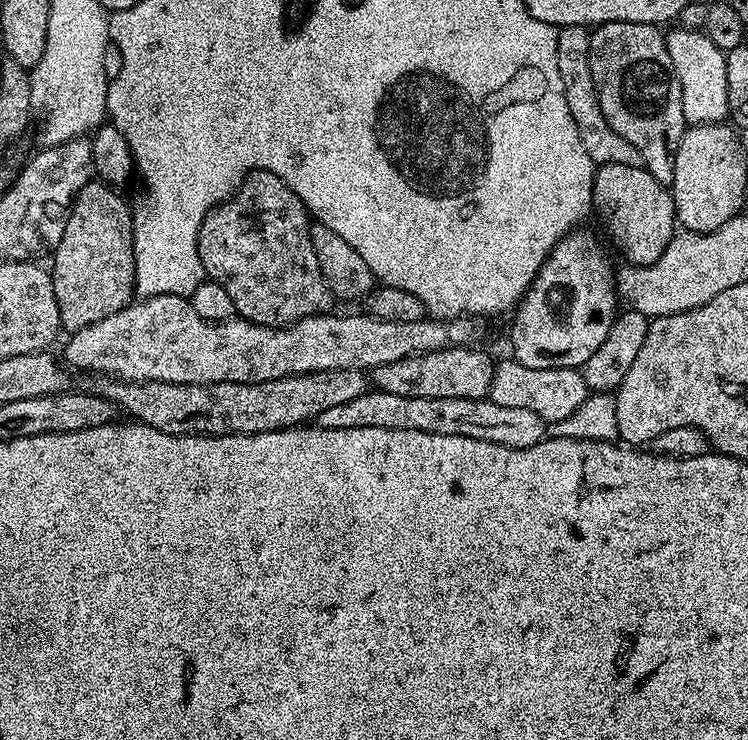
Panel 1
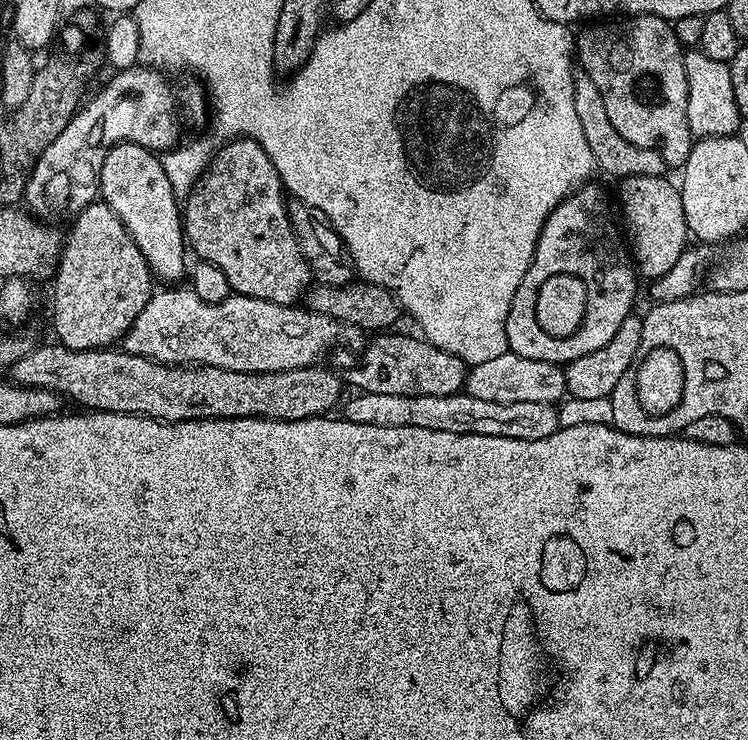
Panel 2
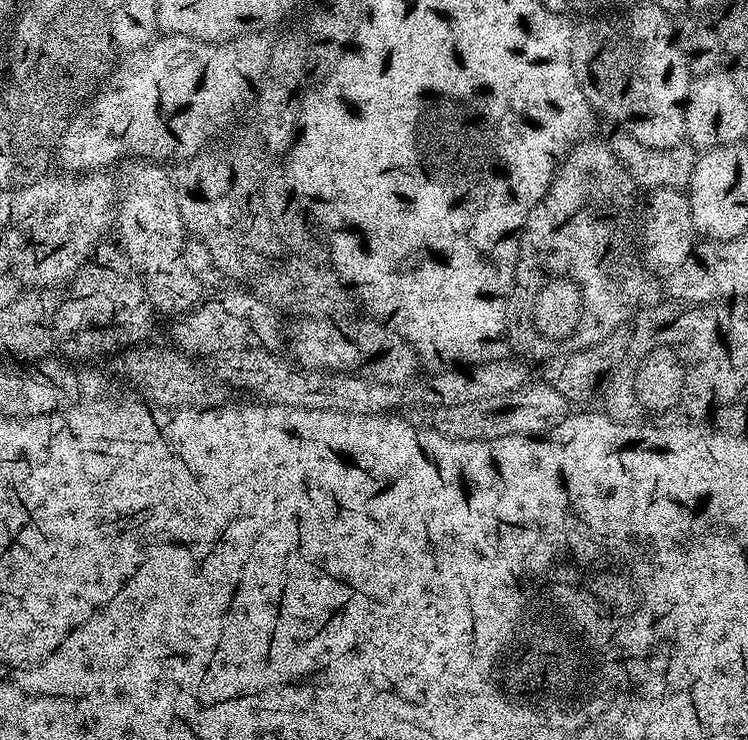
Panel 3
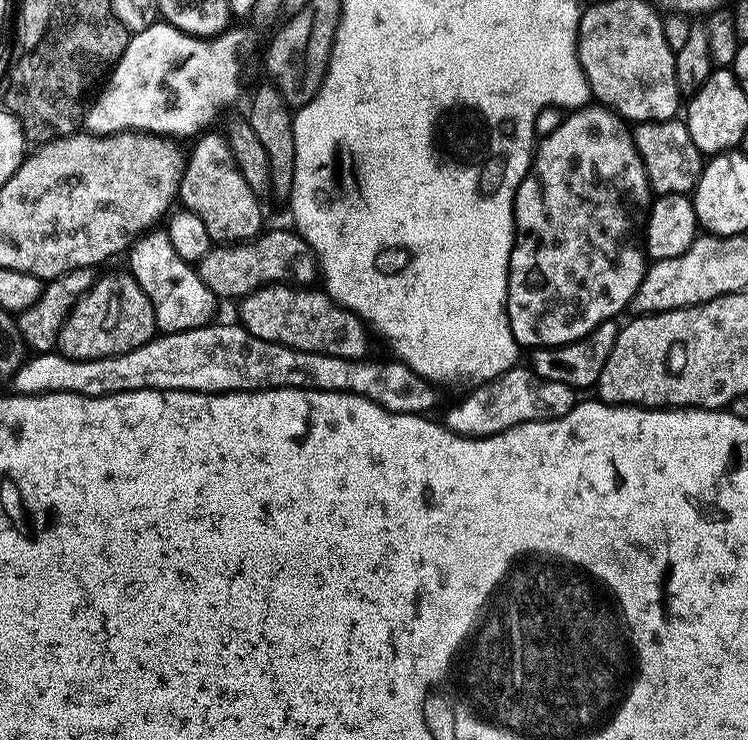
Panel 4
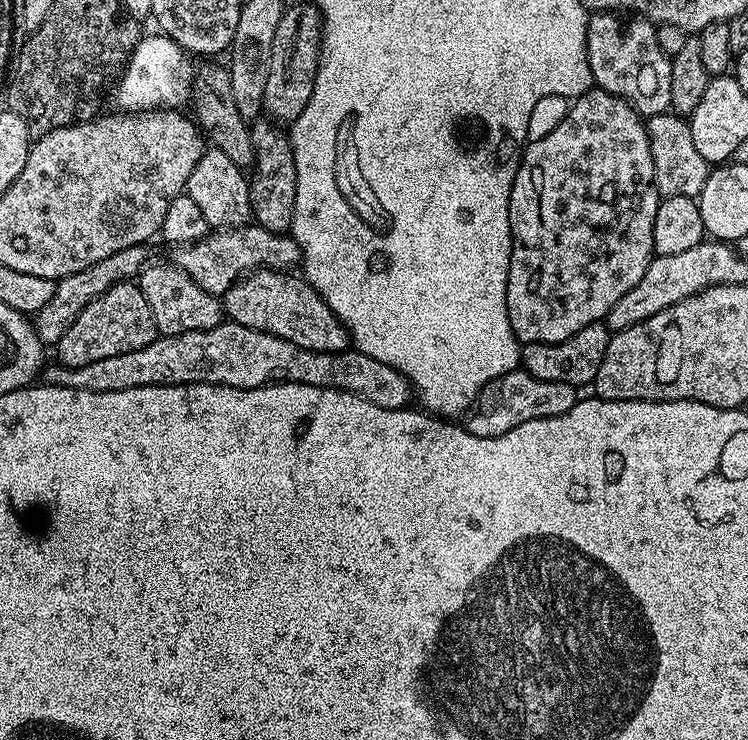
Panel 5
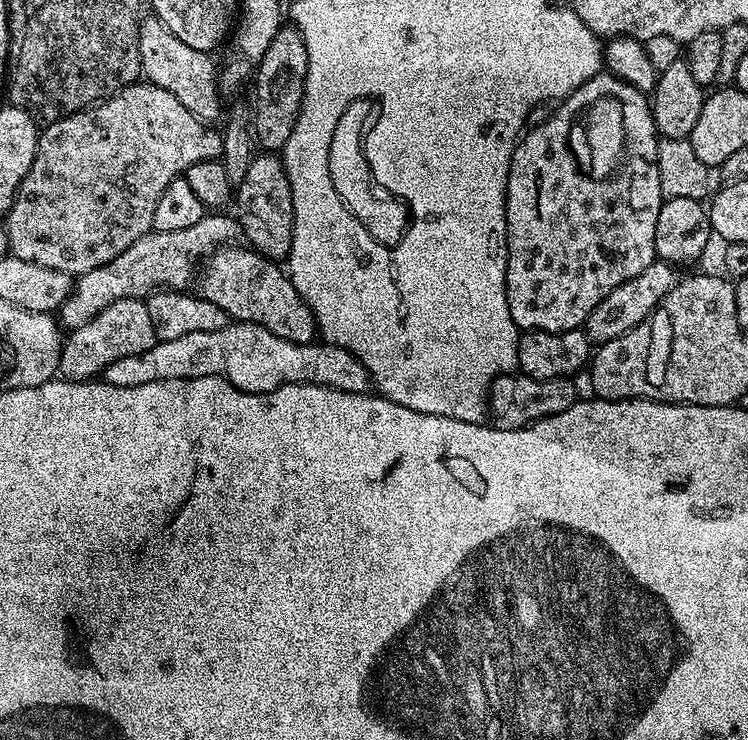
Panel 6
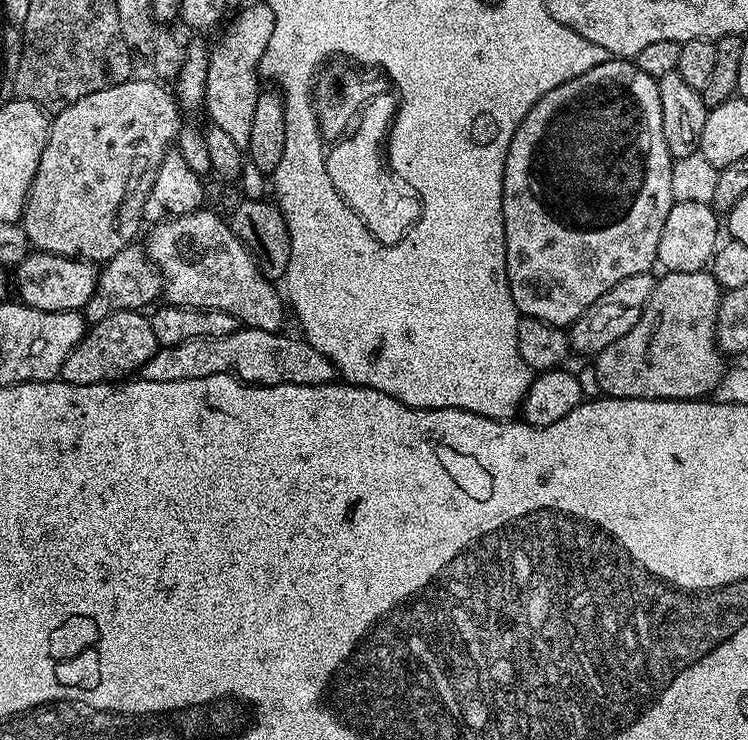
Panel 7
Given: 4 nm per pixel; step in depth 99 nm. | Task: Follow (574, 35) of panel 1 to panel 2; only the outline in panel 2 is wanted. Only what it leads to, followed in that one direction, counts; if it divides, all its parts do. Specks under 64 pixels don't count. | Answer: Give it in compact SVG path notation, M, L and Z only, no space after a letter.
M583 72L574 75L574 111L578 114L578 123L586 134L586 143L590 145L590 154L594 154L597 169L608 176L623 178L626 176L663 176L669 171L668 164L653 148L634 146L634 142L626 142L606 114L606 105L602 102L602 94L598 94L598 86L590 82L590 78Z

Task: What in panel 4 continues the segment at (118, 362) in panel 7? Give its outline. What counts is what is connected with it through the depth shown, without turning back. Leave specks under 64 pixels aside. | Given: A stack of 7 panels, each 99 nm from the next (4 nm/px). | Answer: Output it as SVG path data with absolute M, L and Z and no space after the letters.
M127 270L108 272L105 276L97 275L93 279L88 293L81 296L72 305L68 315L64 318L62 330L58 334L56 348L61 356L68 356L71 360L110 358L111 356L121 356L142 346L147 340L153 339L157 332L154 306L150 306L150 298L146 298L146 294L142 294L142 286L138 286L138 282L131 272Z

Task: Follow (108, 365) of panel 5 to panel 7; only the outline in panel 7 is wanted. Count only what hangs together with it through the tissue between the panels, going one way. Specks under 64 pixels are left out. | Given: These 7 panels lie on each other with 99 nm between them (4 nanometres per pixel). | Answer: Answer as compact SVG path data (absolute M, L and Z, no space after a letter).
M241 327L234 334L226 334L222 338L202 338L187 340L178 346L169 348L157 347L154 358L146 362L142 369L143 379L150 382L182 382L186 378L206 378L214 374L227 372L237 380L249 386L266 384L331 384L337 379L336 367L326 358L326 354L318 354L314 346L310 346L303 338L295 340L292 336L284 336L280 332L267 332L257 328Z

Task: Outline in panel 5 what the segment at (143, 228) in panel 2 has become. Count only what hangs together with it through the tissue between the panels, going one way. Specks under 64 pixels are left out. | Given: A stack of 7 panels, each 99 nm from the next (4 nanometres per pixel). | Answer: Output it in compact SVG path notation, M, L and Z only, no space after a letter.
M149 263L141 270L138 283L142 290L142 298L146 298L150 306L150 314L154 314L156 330L162 336L177 336L198 330L210 330L225 323L226 313L221 297L210 294L190 278L176 263Z

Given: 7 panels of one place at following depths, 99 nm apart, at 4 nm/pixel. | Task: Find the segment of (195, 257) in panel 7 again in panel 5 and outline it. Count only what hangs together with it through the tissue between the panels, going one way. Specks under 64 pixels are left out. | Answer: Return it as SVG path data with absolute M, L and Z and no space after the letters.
M257 268L256 271L241 276L230 290L224 293L222 303L227 319L233 324L241 324L250 330L258 330L266 334L274 334L286 342L294 342L302 350L311 352L342 352L349 347L350 337L343 322L326 306L326 302L310 285L308 281L288 270L275 268Z

